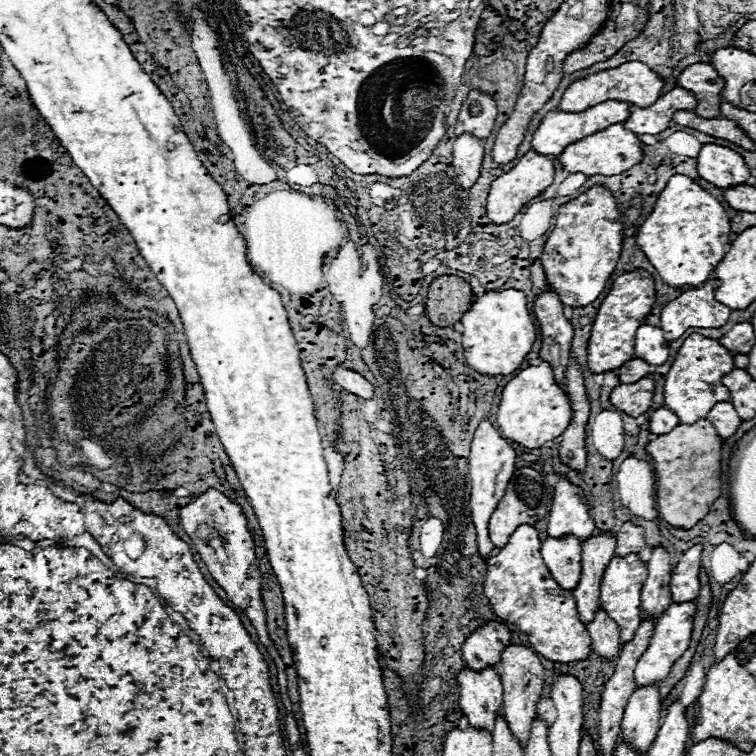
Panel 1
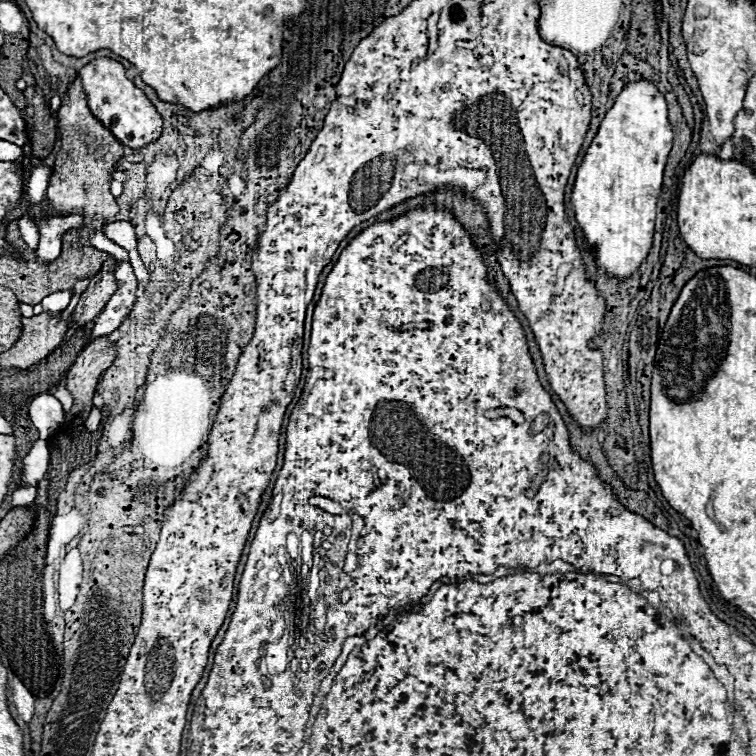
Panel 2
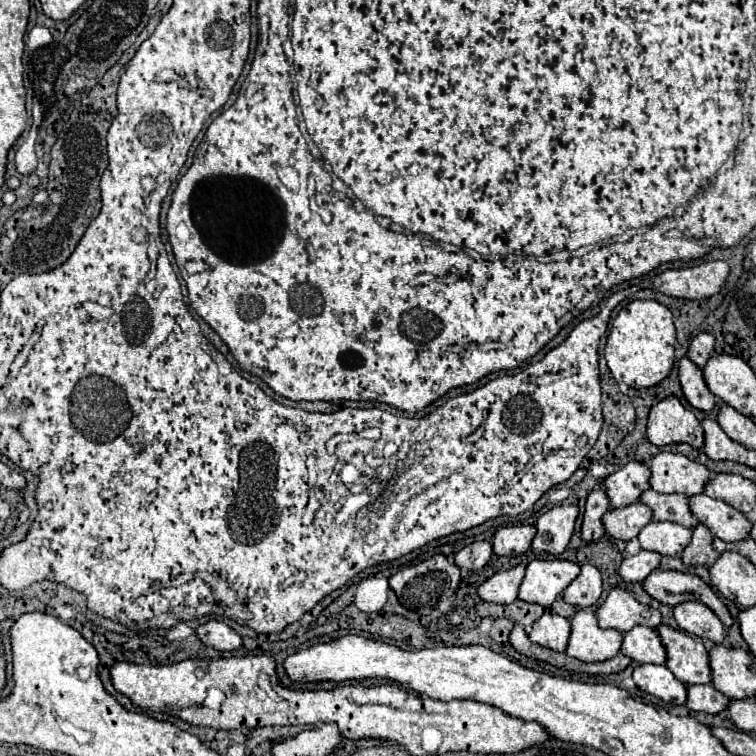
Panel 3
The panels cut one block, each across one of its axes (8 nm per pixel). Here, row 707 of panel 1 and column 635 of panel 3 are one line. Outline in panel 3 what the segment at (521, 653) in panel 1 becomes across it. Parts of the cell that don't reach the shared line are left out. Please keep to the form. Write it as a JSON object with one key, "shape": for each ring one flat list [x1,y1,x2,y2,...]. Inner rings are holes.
{"shape":[[640,500,624,506,624,508,610,508,604,516,602,516,604,528,608,530,610,536,614,536,616,540,632,540,638,536,638,532,652,522,652,510,642,504]]}

